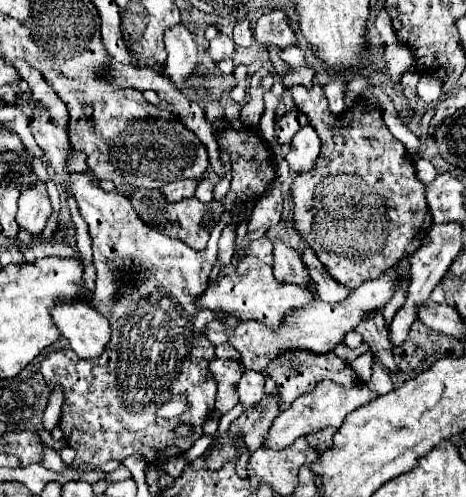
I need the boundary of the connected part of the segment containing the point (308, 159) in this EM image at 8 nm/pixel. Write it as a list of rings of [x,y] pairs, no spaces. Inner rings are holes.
[[[305,125],[291,141],[291,151],[287,153],[287,163],[291,173],[301,175],[307,173],[309,169],[313,169],[313,163],[319,157],[319,147],[321,147],[321,139],[317,135],[317,131],[309,125]]]

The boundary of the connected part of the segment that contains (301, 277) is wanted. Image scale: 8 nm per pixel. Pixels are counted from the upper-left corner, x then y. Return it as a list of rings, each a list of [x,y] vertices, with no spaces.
[[[275,241],[275,263],[273,263],[273,275],[285,283],[293,285],[311,285],[311,277],[301,261],[299,251],[289,247],[283,241]]]

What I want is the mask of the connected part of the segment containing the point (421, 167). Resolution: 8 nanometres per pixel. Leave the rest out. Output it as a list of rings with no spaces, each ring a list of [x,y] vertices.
[[[419,159],[417,163],[415,163],[415,173],[417,173],[417,177],[419,177],[419,181],[427,187],[429,183],[433,183],[433,179],[437,177],[437,169],[427,161],[427,159]]]

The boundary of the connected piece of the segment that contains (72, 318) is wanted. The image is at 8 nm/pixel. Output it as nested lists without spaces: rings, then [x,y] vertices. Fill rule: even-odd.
[[[81,301],[57,303],[53,323],[81,359],[99,357],[111,337],[109,321]]]

